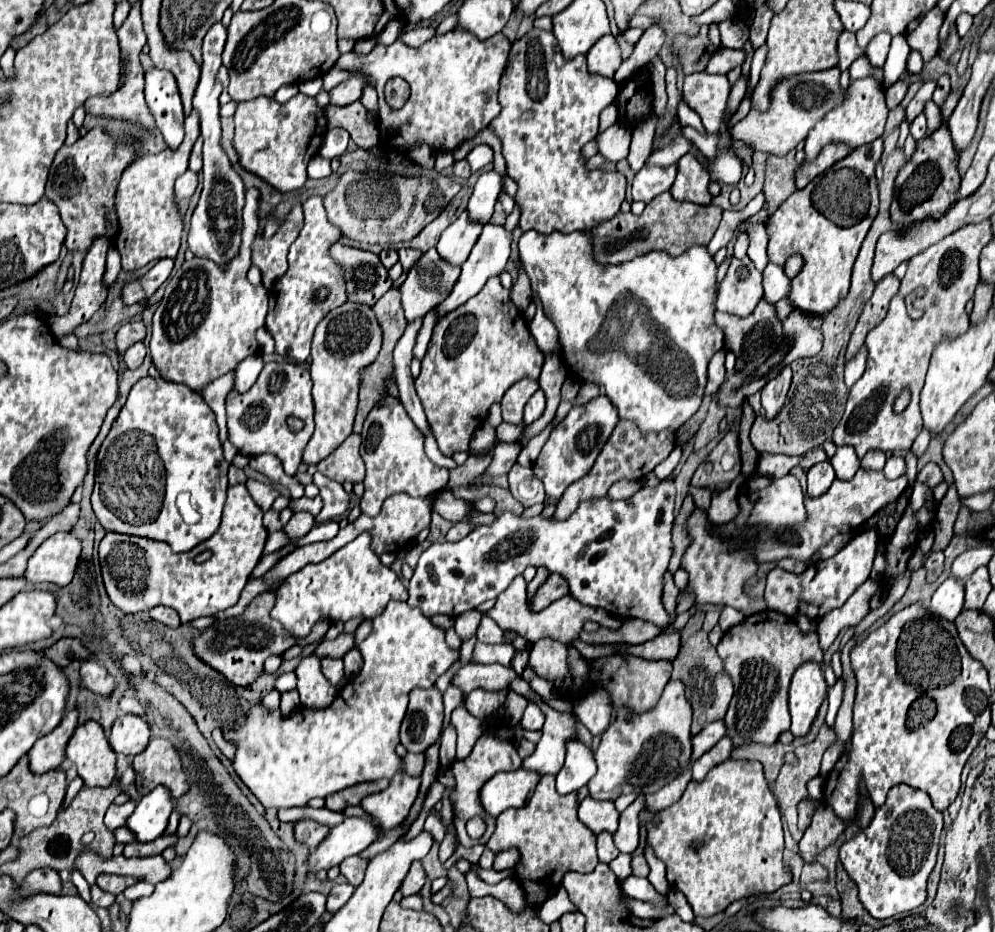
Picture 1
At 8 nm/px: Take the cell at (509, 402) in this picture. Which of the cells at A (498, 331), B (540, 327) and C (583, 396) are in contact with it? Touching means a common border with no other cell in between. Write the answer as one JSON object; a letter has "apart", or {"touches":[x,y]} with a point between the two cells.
{"A":{"touches":[517,381]},"B":"apart","C":"apart"}

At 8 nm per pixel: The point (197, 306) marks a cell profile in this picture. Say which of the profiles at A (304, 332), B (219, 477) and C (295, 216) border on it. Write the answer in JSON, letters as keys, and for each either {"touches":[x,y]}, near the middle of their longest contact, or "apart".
{"A":{"touches":[268,307]},"B":{"touches":[177,382]},"C":{"touches":[250,248]}}

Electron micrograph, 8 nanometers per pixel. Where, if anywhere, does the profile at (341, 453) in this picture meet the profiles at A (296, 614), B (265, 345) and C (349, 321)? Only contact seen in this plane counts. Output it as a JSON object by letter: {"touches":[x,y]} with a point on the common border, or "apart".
{"A":"apart","B":"apart","C":{"touches":[335,448]}}

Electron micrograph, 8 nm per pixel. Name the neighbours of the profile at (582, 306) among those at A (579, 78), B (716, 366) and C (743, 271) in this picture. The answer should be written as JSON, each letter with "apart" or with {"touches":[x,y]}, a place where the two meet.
{"A":{"touches":[555,231]},"B":{"touches":[706,369]},"C":{"touches":[716,297]}}

